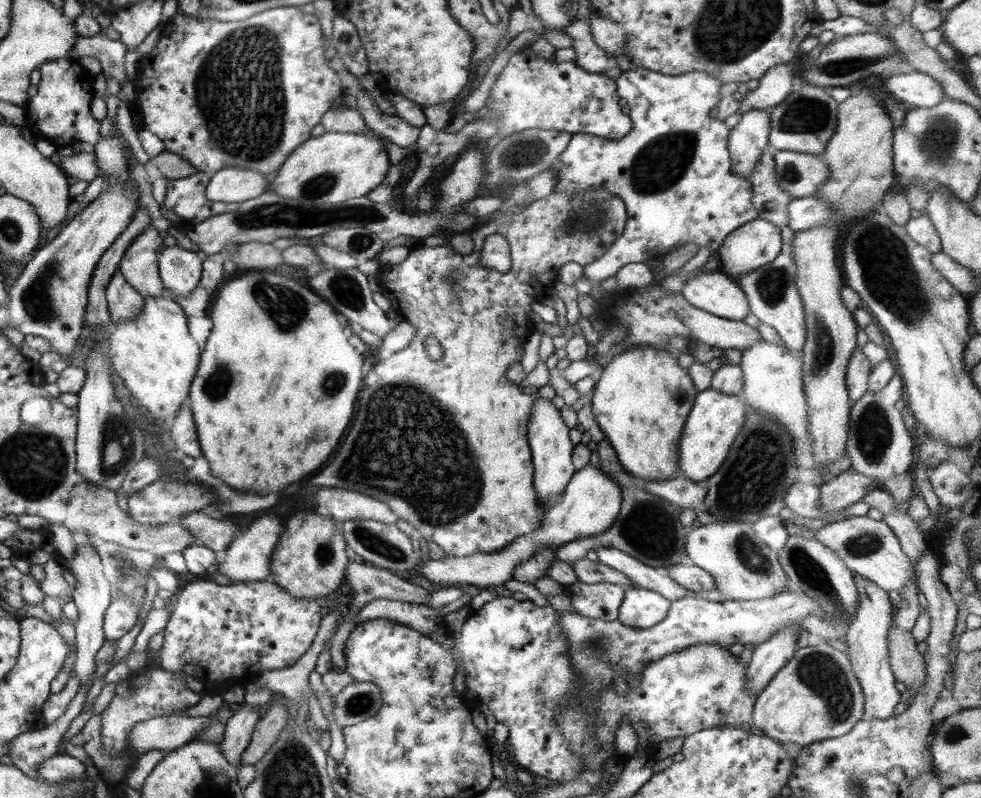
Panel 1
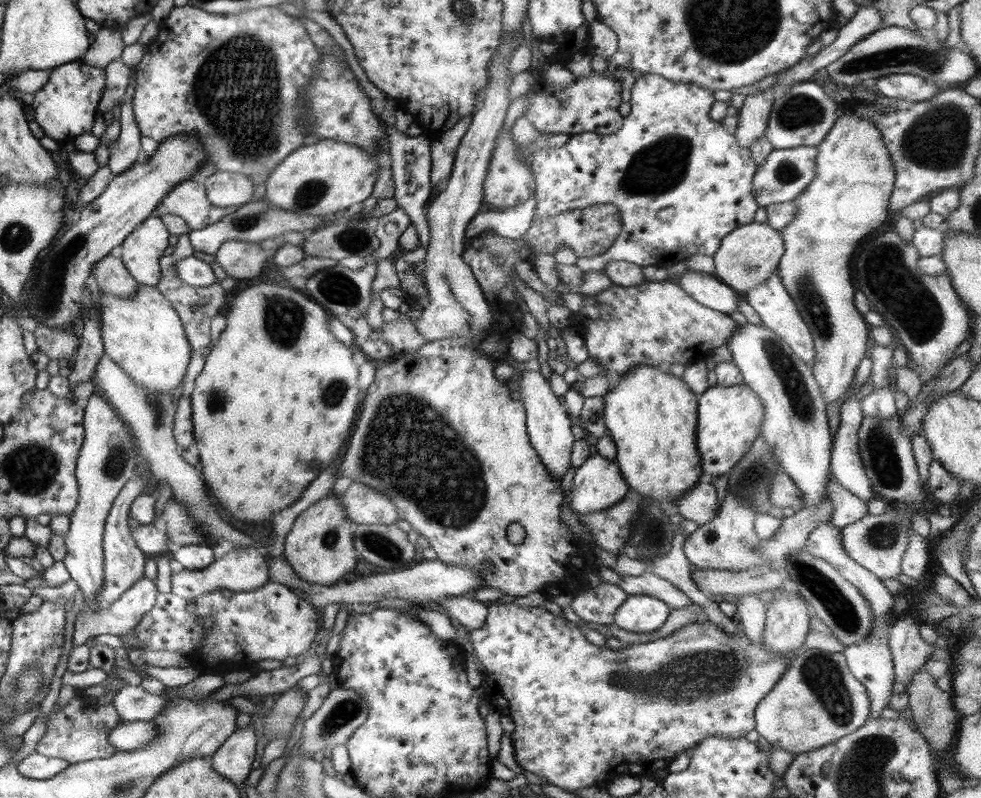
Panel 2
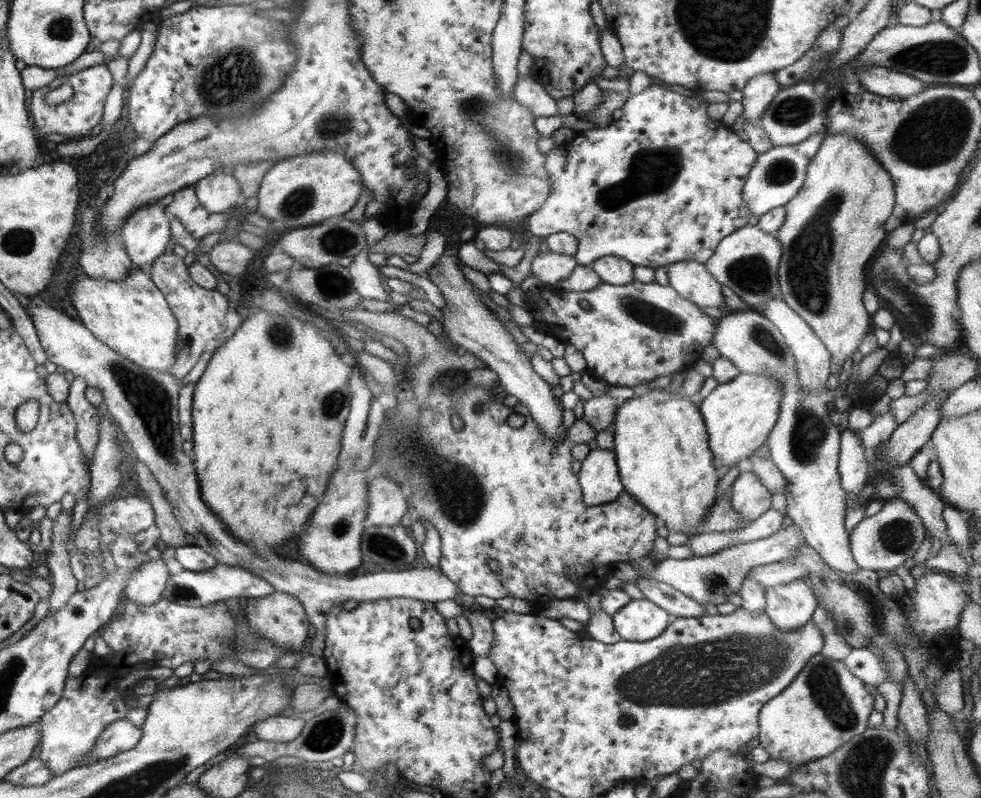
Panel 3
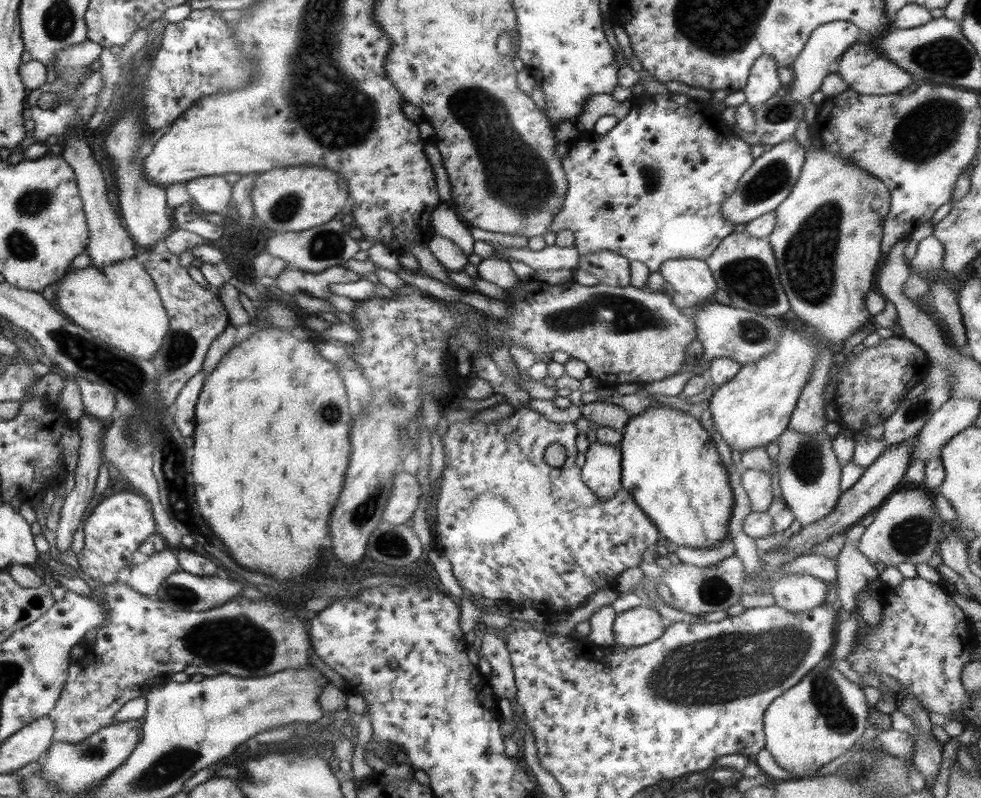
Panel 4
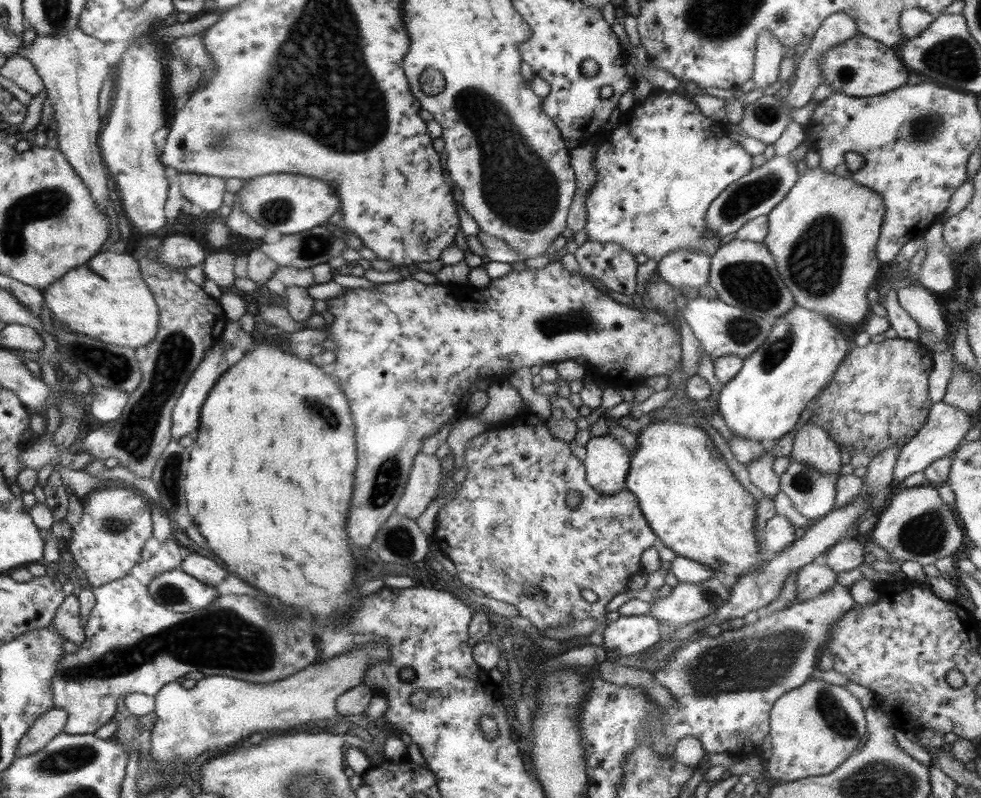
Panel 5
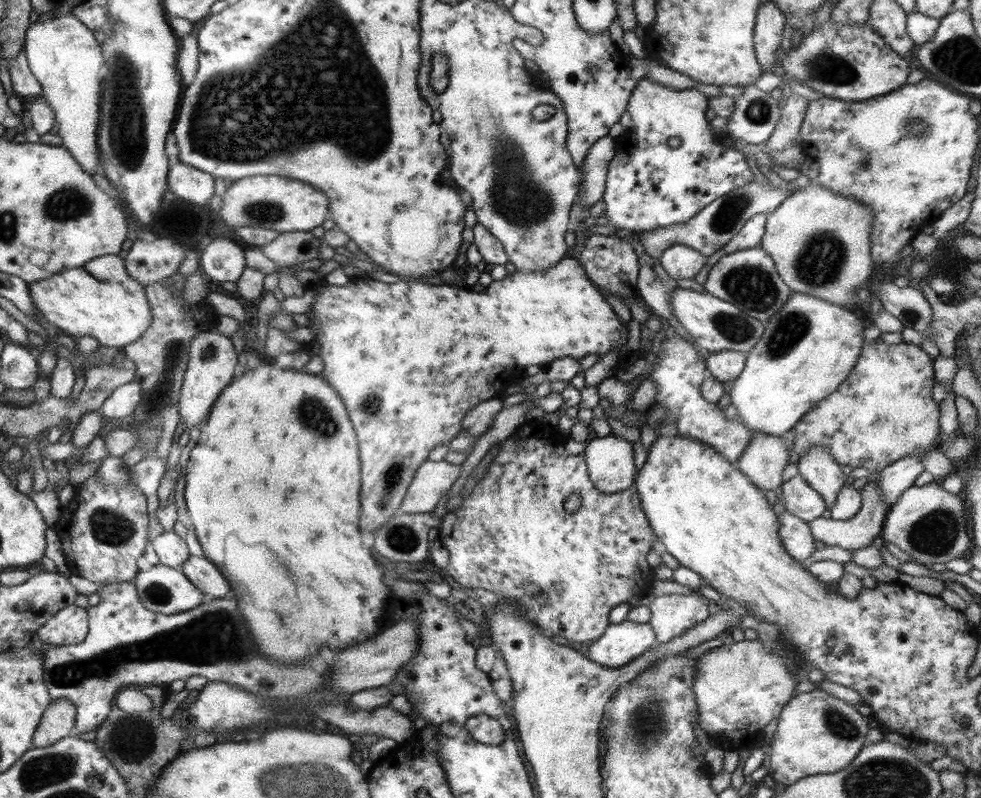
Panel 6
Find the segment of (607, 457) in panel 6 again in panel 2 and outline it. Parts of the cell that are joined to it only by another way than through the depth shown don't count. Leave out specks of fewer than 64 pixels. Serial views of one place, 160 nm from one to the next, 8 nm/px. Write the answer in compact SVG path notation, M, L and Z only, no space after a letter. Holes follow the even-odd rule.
M590 455L574 472L572 492L568 498L568 504L578 520L582 516L594 514L612 508L614 504L625 499L629 487L621 475L620 469L615 462L600 455Z

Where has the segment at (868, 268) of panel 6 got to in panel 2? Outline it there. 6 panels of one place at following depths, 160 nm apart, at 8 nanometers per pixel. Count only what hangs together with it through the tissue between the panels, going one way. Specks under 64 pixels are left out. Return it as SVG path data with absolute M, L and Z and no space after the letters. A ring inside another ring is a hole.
M841 114L838 120L834 123L834 126L828 131L825 139L822 140L822 144L817 147L818 155L816 158L816 176L812 179L812 182L808 183L806 189L802 191L793 201L797 206L796 216L780 231L781 237L784 241L785 251L780 259L777 270L779 270L779 276L781 276L782 285L786 287L786 291L790 293L790 297L794 300L796 308L800 316L806 321L808 328L810 329L814 344L815 344L815 359L814 364L811 366L814 378L820 387L821 395L824 397L825 403L836 402L843 398L846 394L846 390L850 386L853 378L855 377L855 371L860 364L860 361L866 356L866 348L868 348L868 336L870 326L864 320L863 314L858 312L856 305L854 304L854 293L856 289L852 286L852 270L850 270L850 264L852 264L852 258L854 258L854 252L859 249L859 246L864 240L876 233L876 230L880 230L880 226L886 218L888 218L889 212L889 198L891 197L894 183L895 174L892 160L890 159L890 153L888 153L882 133L878 130L876 124L871 120L866 120L861 116L855 114Z

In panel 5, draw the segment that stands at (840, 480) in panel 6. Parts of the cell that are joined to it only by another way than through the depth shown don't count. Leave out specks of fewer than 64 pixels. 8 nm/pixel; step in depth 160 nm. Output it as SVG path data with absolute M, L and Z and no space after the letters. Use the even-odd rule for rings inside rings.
M807 415L795 432L790 456L798 462L813 466L820 472L831 474L838 474L842 465L839 446L821 426L810 422Z

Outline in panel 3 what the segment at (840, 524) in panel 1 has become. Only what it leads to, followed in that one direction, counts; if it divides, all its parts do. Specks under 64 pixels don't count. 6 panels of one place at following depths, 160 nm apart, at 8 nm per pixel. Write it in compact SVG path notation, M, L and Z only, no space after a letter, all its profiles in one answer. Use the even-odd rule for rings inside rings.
M888 499L877 514L864 518L849 536L851 552L860 569L889 572L903 566L906 560L913 558L928 535L922 520L906 502Z

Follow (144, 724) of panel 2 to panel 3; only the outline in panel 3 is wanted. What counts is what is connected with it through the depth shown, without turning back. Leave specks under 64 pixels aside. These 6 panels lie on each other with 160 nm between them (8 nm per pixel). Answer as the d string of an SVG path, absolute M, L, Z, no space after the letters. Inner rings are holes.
M128 719L114 721L102 731L89 754L89 760L84 759L83 763L88 765L90 762L98 762L120 752L129 751L138 744L142 735L142 729L134 726Z

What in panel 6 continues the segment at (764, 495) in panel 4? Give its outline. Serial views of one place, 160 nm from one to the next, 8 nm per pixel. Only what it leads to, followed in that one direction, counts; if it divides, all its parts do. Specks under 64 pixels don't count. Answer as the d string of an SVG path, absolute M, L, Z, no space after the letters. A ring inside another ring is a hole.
M753 431L752 438L735 465L760 490L771 495L781 486L782 470L789 464L789 450L783 438Z

